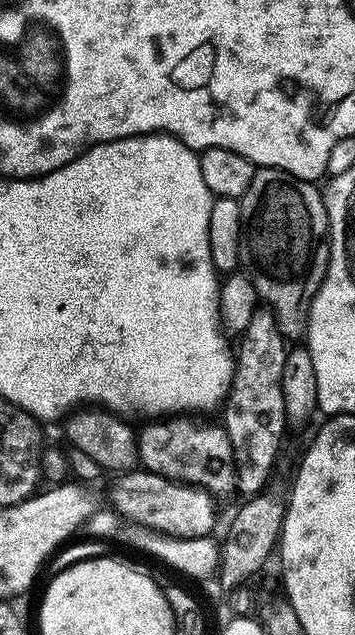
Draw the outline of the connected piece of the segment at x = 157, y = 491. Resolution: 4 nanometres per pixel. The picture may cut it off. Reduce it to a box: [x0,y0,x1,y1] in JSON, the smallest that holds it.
[115,469,216,539]

